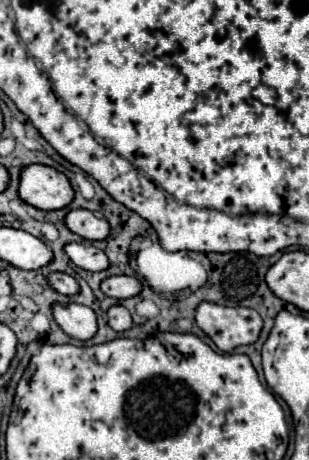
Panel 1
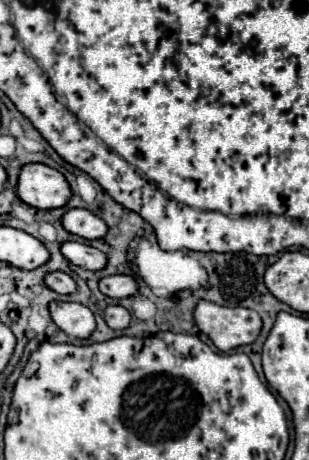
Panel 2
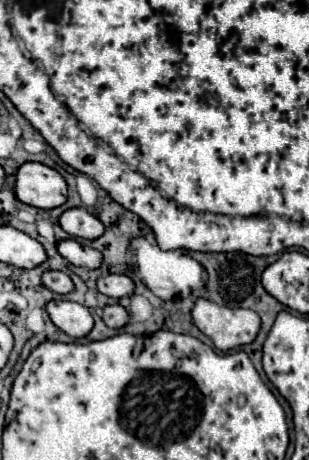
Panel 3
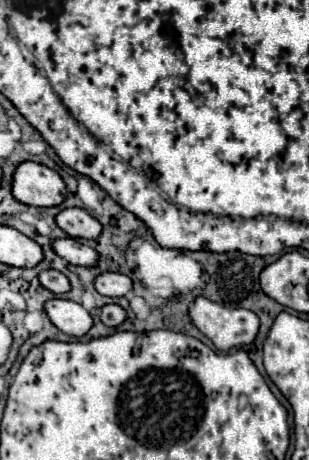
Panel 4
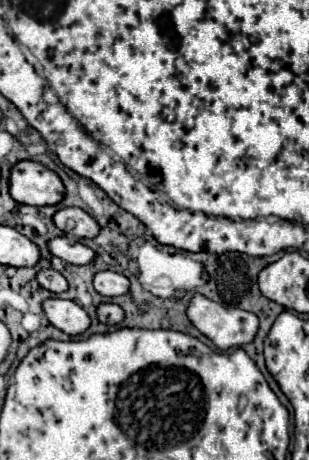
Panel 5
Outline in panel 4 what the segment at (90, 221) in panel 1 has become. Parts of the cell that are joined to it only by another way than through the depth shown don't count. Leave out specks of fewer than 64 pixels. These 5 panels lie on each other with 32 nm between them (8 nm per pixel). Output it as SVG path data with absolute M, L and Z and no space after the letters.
M66 208L56 216L58 226L72 238L98 238L102 234L102 224L84 208Z

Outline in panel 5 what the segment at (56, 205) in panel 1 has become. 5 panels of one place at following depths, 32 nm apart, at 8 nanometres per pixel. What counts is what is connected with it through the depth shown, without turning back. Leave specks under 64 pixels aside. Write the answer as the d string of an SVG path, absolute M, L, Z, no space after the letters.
M22 160L12 168L10 194L20 204L54 206L64 198L64 184L54 170L32 160Z

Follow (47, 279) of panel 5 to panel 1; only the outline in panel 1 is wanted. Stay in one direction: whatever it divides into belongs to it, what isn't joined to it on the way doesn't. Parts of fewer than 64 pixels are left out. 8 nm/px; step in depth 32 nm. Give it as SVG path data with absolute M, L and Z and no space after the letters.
M54 272L54 274L50 274L50 282L52 282L52 288L54 288L56 292L60 292L60 294L72 296L72 294L78 294L78 292L80 292L78 282L76 282L72 276L64 274L64 272Z

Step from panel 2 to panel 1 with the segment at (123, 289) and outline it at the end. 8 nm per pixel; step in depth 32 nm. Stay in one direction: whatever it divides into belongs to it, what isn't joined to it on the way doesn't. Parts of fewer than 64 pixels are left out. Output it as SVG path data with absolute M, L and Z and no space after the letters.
M110 276L102 282L102 292L116 300L138 296L140 290L142 290L142 284L134 276Z

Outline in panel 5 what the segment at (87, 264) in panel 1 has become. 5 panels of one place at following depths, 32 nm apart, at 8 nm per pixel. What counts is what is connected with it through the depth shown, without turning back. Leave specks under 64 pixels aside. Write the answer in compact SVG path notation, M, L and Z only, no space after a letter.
M62 236L62 238L54 238L48 242L48 248L54 256L66 260L68 264L90 264L96 258L96 252L88 246L84 246L78 238L74 236Z

